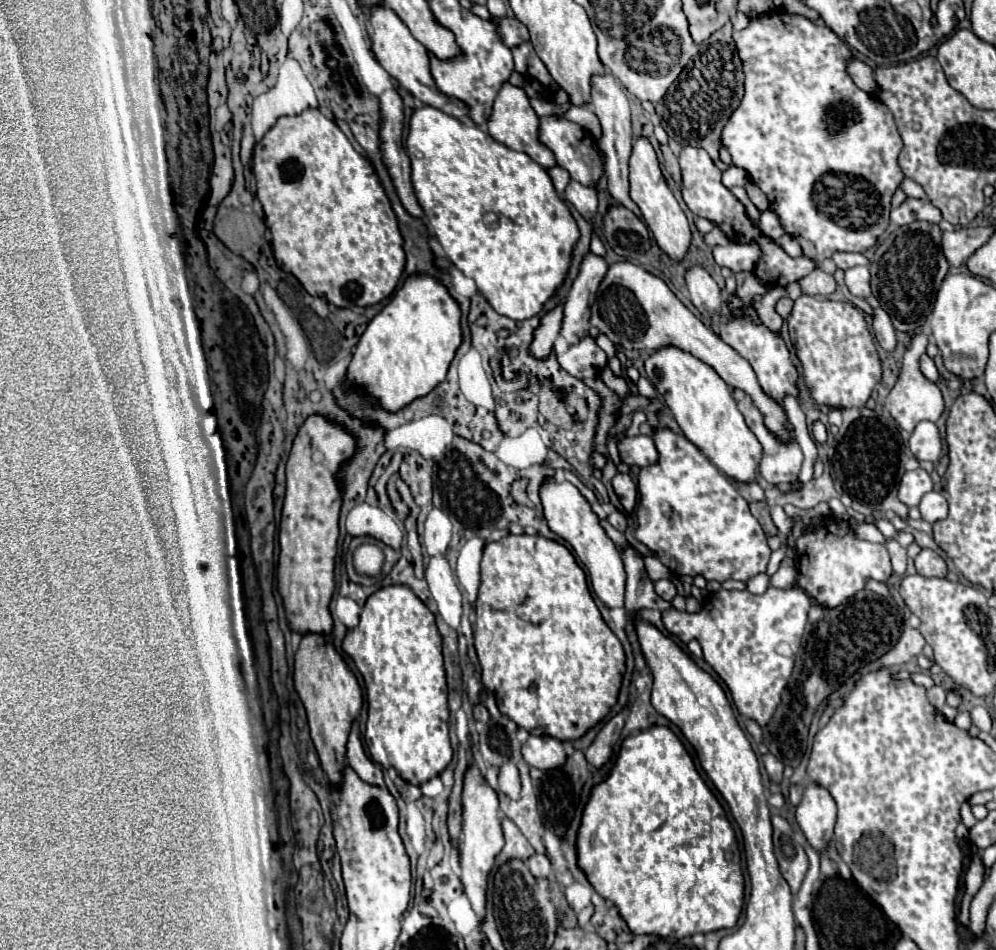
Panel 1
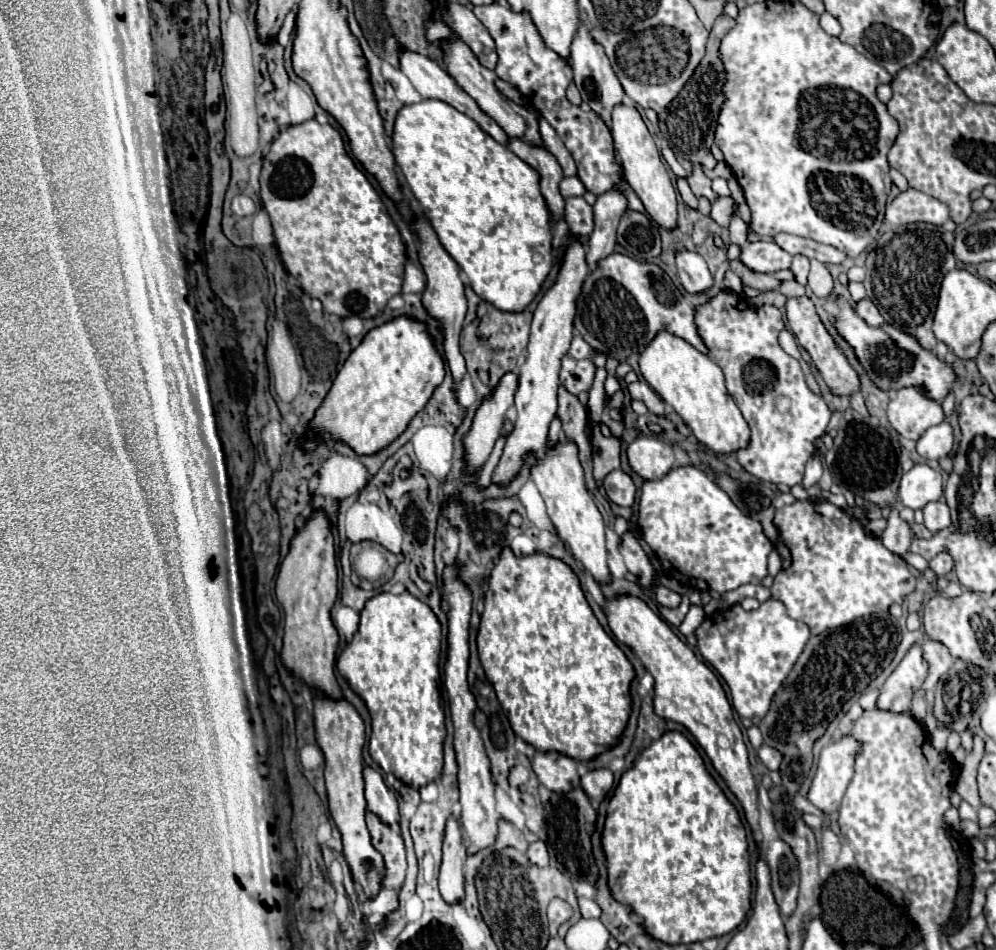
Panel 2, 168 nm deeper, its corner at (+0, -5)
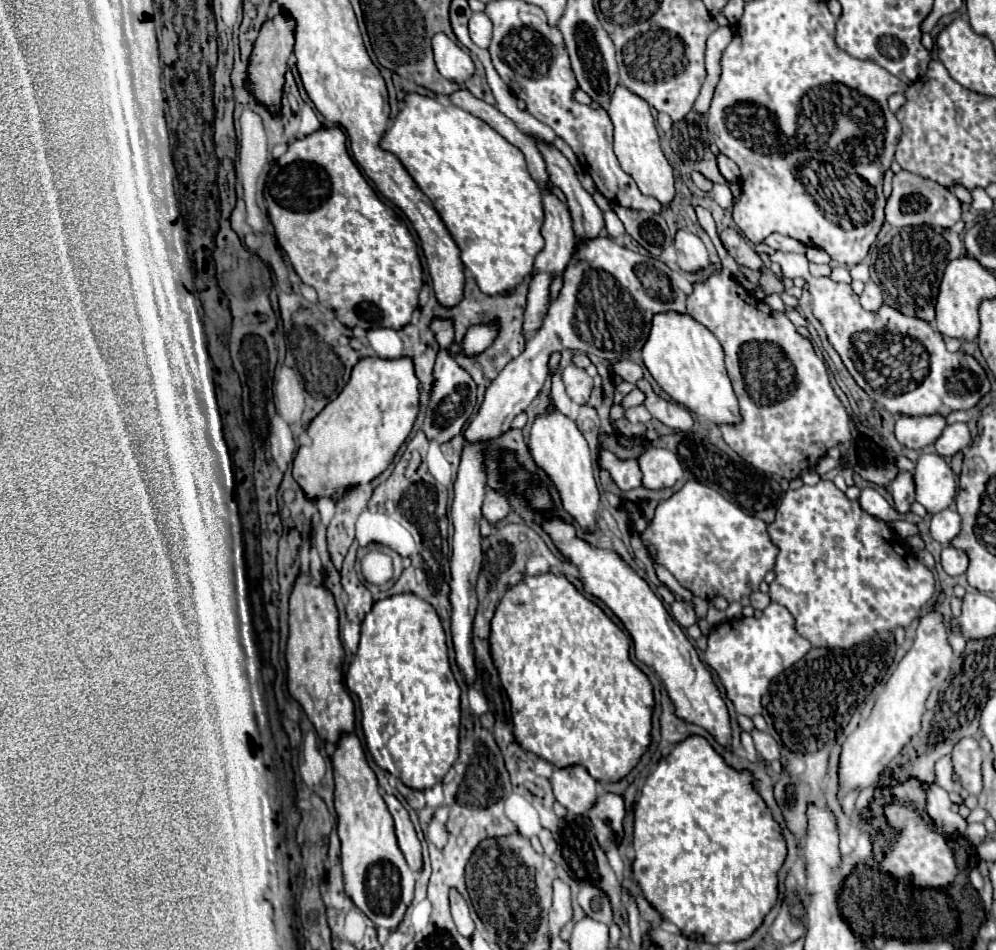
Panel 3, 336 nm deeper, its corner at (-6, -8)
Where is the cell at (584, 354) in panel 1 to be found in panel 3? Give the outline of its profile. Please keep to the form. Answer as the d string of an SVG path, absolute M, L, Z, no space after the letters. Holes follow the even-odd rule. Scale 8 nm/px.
M568 365L562 371L562 379L566 385L566 393L570 395L570 399L578 405L588 403L590 393L594 389L594 379L586 373L586 369L578 367L578 365Z

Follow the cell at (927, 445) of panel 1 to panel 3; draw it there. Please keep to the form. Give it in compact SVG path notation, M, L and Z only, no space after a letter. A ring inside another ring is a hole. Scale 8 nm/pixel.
M952 423L946 425L946 429L942 431L942 435L936 439L934 447L936 453L942 457L952 457L954 453L962 451L970 441L970 431L966 423Z

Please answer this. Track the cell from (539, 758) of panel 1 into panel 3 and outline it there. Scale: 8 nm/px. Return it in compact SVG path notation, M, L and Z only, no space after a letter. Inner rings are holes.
M570 765L564 769L554 767L550 783L556 801L576 815L584 815L596 803L598 783L580 765Z

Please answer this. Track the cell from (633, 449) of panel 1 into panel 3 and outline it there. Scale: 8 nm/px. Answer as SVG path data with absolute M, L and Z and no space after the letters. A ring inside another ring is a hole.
M642 443L638 465L644 475L642 483L648 489L672 487L676 481L682 479L682 465L678 457L668 449L654 447L652 443Z

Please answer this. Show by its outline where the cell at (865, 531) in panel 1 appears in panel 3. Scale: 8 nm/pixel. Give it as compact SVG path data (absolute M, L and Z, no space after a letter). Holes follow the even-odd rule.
M904 519L890 521L890 523L888 523L888 527L890 527L892 531L896 531L896 533L898 533L898 537L902 537L902 539L906 539L906 537L912 537L912 535L918 535L918 533L920 533L920 531L918 531L918 527L916 527L914 523L904 521Z

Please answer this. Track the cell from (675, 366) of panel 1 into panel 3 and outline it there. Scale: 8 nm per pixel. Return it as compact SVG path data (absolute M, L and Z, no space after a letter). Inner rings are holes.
M660 313L652 319L652 333L642 349L642 359L654 381L674 403L684 405L712 425L738 425L742 421L730 377L724 367L724 351L716 337L698 321L680 313Z

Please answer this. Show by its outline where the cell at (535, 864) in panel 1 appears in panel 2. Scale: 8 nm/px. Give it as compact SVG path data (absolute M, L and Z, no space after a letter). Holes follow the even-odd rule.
M536 840L528 846L526 850L526 856L530 858L532 864L536 866L546 866L548 864L548 850L546 850L546 844L542 840Z

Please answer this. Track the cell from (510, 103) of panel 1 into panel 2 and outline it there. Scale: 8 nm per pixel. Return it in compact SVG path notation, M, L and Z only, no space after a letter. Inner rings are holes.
M512 138L508 148L520 160L524 160L528 166L532 166L538 172L540 190L542 190L542 196L544 196L546 206L550 210L550 220L552 220L552 224L556 224L564 214L564 198L558 190L558 184L562 180L562 170L560 170L558 160L548 150L538 148L538 146L530 146L518 138Z

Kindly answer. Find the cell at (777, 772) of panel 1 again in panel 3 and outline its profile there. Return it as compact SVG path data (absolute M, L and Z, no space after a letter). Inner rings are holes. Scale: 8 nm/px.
M754 729L752 739L754 739L754 745L756 745L758 753L762 755L762 759L766 759L768 763L774 761L774 759L780 759L780 747L768 733L762 733L762 731Z

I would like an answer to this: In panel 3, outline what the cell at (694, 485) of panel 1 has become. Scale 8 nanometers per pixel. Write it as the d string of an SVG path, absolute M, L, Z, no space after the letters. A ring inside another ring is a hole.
M686 481L672 497L658 503L644 539L656 547L658 561L678 583L702 599L722 595L728 601L740 601L740 597L758 591L764 575L774 569L778 553L764 521L746 515L718 491L698 481Z

